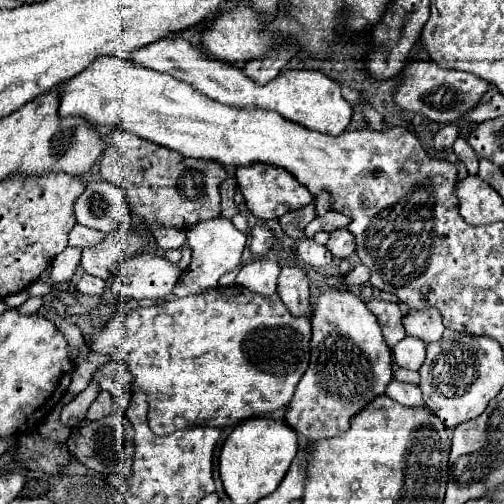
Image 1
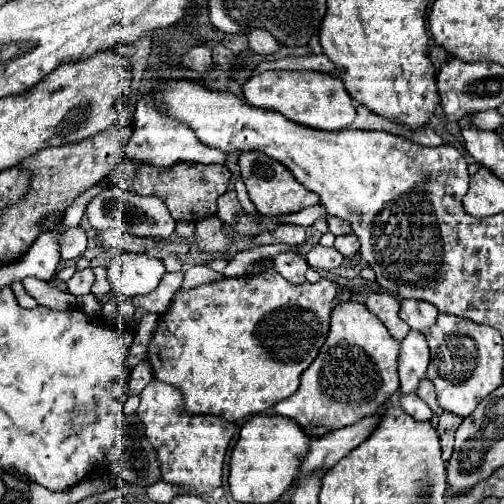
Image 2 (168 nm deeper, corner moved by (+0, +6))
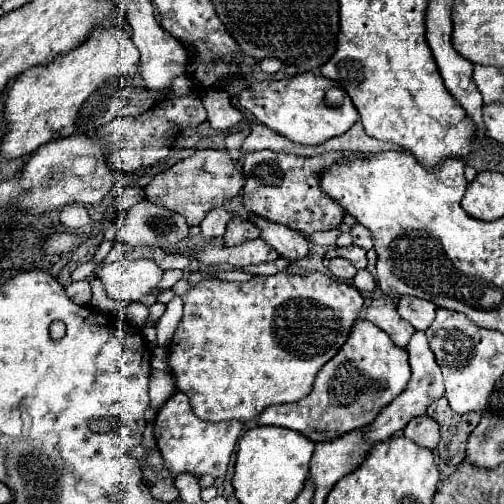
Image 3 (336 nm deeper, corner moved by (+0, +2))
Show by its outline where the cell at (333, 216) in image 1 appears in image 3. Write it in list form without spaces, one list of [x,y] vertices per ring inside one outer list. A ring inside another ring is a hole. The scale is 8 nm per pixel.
[[[355,225],[355,227],[351,229],[351,237],[353,237],[353,243],[355,243],[355,245],[359,245],[359,247],[363,247],[363,249],[367,249],[367,251],[373,247],[371,233],[369,233],[369,229],[365,229],[363,225]]]

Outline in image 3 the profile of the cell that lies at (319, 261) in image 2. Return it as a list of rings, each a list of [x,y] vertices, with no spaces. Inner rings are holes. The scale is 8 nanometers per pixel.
[[[343,257],[331,259],[331,261],[329,261],[329,271],[331,271],[339,281],[343,281],[343,283],[351,283],[353,277],[355,277],[355,273],[357,273],[357,269],[355,269],[347,259],[343,259]]]

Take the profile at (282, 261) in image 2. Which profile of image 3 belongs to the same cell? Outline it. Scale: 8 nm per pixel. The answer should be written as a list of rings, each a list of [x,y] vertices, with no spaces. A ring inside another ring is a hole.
[[[251,215],[249,221],[255,223],[255,227],[261,231],[261,239],[271,245],[281,257],[285,259],[301,259],[309,253],[309,241],[301,237],[301,233],[293,233],[293,229],[285,229],[285,225],[277,225],[271,221],[265,221],[263,217]]]

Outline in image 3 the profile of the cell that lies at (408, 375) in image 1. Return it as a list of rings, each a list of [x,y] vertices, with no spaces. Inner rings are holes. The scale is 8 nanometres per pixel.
[[[441,397],[433,405],[429,405],[427,415],[435,419],[441,427],[441,441],[437,447],[437,467],[443,477],[449,477],[453,469],[465,459],[465,447],[471,431],[479,425],[483,413],[471,411],[471,413],[453,413],[447,399]]]

